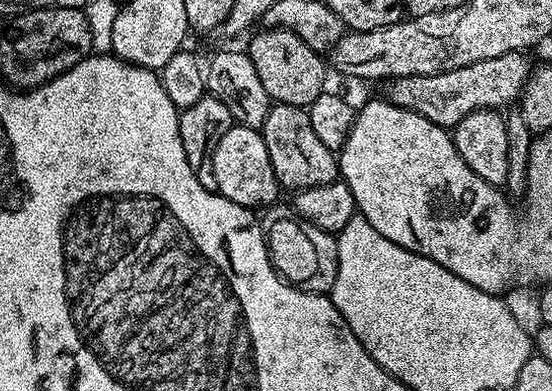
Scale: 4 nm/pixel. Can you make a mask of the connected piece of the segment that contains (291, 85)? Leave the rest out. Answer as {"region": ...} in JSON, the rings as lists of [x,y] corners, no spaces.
{"region":[[[265,27],[262,30],[262,33],[254,32],[248,38],[250,41],[247,52],[251,63],[255,63],[259,83],[263,83],[263,91],[267,91],[270,102],[302,107],[315,103],[315,99],[319,99],[319,95],[327,89],[325,85],[326,58],[316,53],[311,47],[307,47],[307,43],[303,43],[303,39],[299,39],[299,35],[291,31],[276,27]]]}

